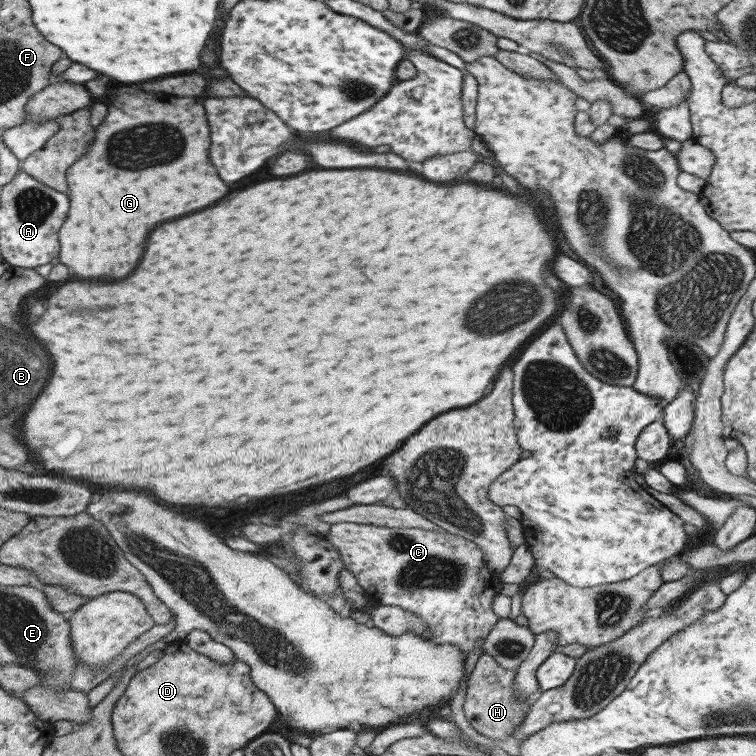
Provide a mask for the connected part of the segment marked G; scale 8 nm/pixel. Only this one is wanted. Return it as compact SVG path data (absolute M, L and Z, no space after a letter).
M223 76L210 78L208 91L196 97L137 92L106 101L107 114L94 128L93 142L87 148L89 152L65 170L69 210L58 230L59 262L67 266L73 276L79 280L119 280L129 276L143 254L147 234L159 222L211 206L227 194L227 186L217 178L207 156L210 138L203 104L208 94L243 96L247 92L228 76Z

